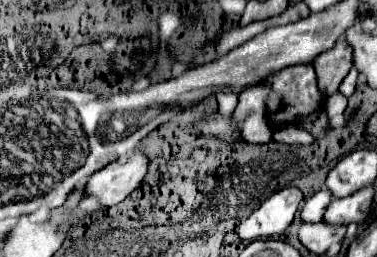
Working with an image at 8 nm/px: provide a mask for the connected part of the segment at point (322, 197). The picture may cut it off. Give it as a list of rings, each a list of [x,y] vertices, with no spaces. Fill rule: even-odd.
[[[327,189],[317,191],[311,199],[305,201],[305,205],[303,205],[303,209],[301,209],[301,219],[307,221],[307,223],[309,223],[309,221],[311,221],[311,223],[321,221],[327,205],[331,203],[331,199],[333,199],[331,191],[327,191]]]

